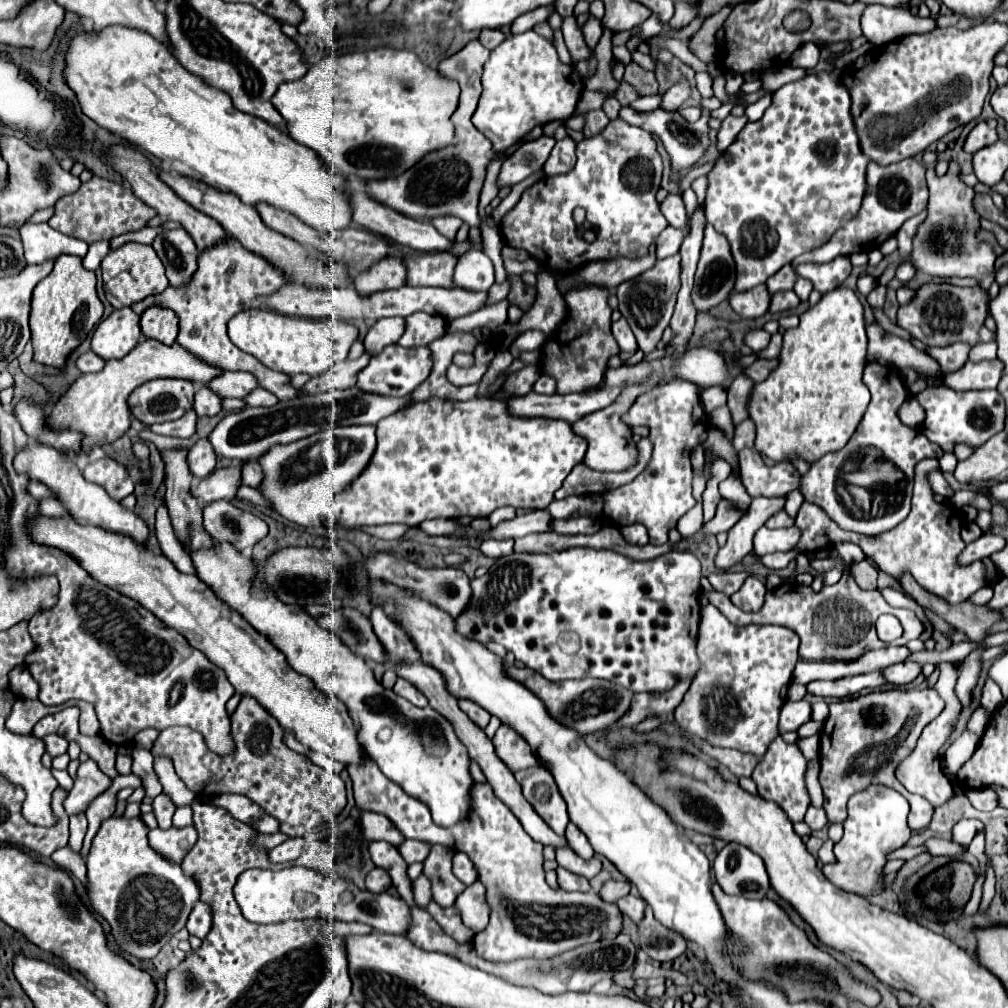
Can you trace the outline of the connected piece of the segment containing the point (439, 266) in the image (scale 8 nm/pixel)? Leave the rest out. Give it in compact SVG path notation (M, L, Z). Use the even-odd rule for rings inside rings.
M415 254L403 258L407 264L409 286L443 286L451 288L457 260L451 254Z

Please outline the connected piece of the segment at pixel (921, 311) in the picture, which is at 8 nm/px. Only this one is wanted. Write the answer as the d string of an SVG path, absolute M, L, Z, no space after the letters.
M923 284L911 304L901 306L897 324L925 346L947 346L953 342L979 342L979 328L987 316L989 294L979 286L957 288L951 284Z

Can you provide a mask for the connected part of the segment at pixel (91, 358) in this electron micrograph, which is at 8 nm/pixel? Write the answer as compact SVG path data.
M87 352L77 360L77 366L83 374L87 374L87 372L99 372L105 366L105 362L95 352Z

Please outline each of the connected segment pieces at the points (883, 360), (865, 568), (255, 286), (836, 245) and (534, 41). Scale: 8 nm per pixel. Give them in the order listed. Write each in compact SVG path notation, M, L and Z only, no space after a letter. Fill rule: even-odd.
M873 322L867 326L867 336L869 336L869 362L879 362L879 364L889 364L897 368L915 368L923 372L923 376L935 376L935 372L941 372L939 364L931 360L925 352L917 350L911 342L901 340L895 334L883 332L883 328Z
M863 560L861 564L851 566L851 574L855 576L855 582L865 588L865 590L875 590L877 588L877 568L873 562Z
M229 236L227 240L215 244L199 254L197 272L193 274L193 278L187 284L183 284L179 288L167 288L163 294L149 296L149 298L133 304L131 308L137 314L143 314L145 308L149 308L149 306L171 308L179 316L179 332L176 342L183 348L187 348L191 354L205 360L207 364L219 366L223 370L253 372L257 376L261 388L273 392L279 400L291 400L291 398L297 398L303 394L301 388L293 388L291 378L287 374L265 368L251 354L245 354L243 350L239 350L227 336L229 318L255 306L255 300L259 296L275 294L279 288L283 288L287 284L291 284L287 280L287 276L283 272L279 272L269 260L243 248L239 244L239 240ZM163 298L165 298L165 302L163 302Z
M907 158L889 166L879 166L875 162L869 162L867 188L857 216L851 222L847 222L843 228L839 228L839 232L831 236L827 244L811 250L805 256L799 256L793 262L793 266L807 260L817 264L831 262L837 256L849 256L853 252L869 252L873 248L879 248L887 238L897 234L897 230L903 226L905 220L917 216L927 206L927 200L929 200L929 190L925 182L925 166L915 158Z
M529 30L505 40L491 52L485 64L483 94L473 114L473 124L491 140L493 152L501 152L517 144L535 126L553 120L567 122L581 92L583 80L579 72L573 66L559 62L551 40Z

